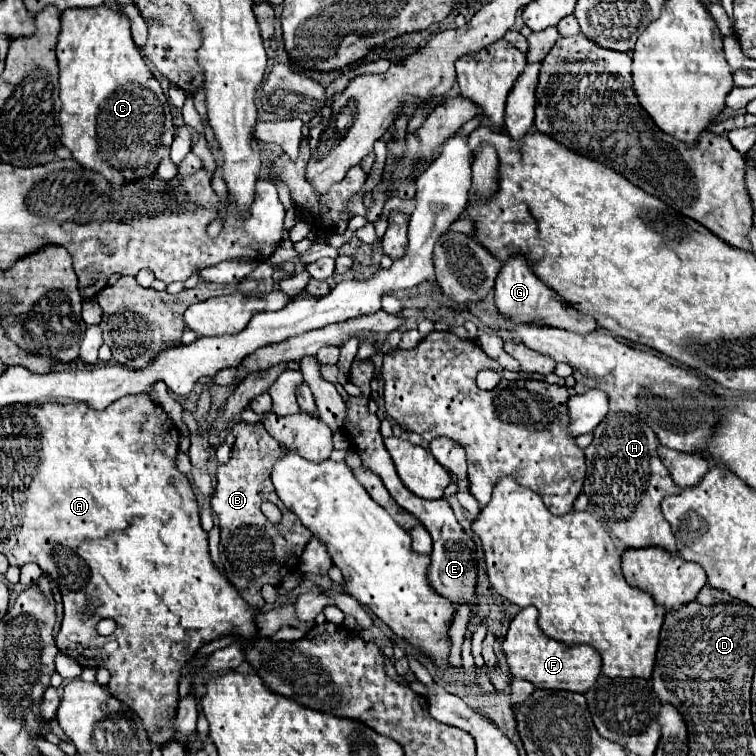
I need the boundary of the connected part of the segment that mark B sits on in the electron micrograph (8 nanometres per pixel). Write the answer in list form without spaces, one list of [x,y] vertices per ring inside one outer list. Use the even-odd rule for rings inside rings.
[[[238,421],[232,425],[232,435],[236,437],[236,443],[232,447],[232,453],[230,453],[230,461],[226,465],[220,465],[216,469],[216,491],[212,495],[212,511],[216,513],[218,517],[218,523],[220,523],[220,561],[224,565],[224,571],[226,571],[226,577],[230,579],[230,583],[238,589],[238,593],[256,609],[260,609],[264,605],[264,599],[260,595],[260,589],[262,585],[270,583],[270,585],[280,585],[282,577],[286,577],[298,563],[300,563],[300,555],[304,551],[304,547],[308,545],[308,541],[312,539],[312,533],[298,521],[298,517],[294,517],[294,513],[290,511],[288,515],[288,509],[282,505],[282,501],[278,499],[274,487],[272,487],[272,481],[270,481],[270,471],[272,471],[272,465],[274,461],[278,459],[280,455],[280,443],[270,437],[270,433],[262,427],[262,423],[246,423],[246,421]],[[264,501],[272,501],[274,505],[280,507],[284,519],[274,525],[270,523],[262,511],[260,511],[260,505]]]

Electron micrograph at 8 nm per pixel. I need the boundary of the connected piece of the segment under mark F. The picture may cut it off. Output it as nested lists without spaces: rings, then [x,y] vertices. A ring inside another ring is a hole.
[[[524,607],[510,623],[508,635],[502,643],[506,663],[510,673],[518,679],[534,683],[542,689],[564,689],[574,693],[586,693],[598,679],[602,665],[600,653],[590,645],[564,645],[556,639],[550,639],[538,625],[538,611],[534,607]]]

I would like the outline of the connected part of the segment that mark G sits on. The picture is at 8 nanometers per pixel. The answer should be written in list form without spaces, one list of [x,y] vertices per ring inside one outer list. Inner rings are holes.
[[[522,253],[508,257],[500,267],[500,273],[496,277],[496,307],[500,309],[500,313],[508,315],[514,321],[536,321],[536,323],[546,323],[568,331],[576,331],[576,333],[590,333],[598,327],[598,323],[592,317],[582,317],[580,311],[574,311],[568,303],[564,303],[558,297],[554,289],[542,283],[536,277],[536,273],[532,273],[532,267],[526,255]]]

